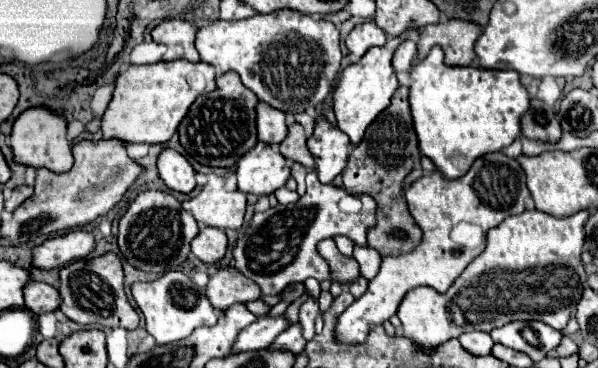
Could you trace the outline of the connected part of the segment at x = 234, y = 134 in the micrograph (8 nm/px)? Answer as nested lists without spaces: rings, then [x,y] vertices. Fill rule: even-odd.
[[[226,72],[216,78],[216,90],[200,96],[178,126],[180,144],[184,150],[204,166],[234,166],[244,152],[254,148],[256,138],[256,110],[258,98],[248,90],[236,72]]]

